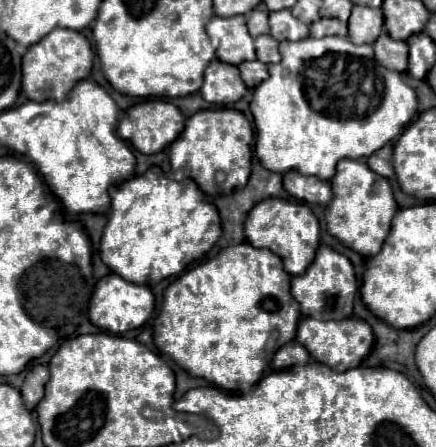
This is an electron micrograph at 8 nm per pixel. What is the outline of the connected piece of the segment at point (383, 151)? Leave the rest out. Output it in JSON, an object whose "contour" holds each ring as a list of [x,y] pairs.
{"contour":[[[387,143],[385,147],[381,147],[379,151],[375,151],[375,153],[367,159],[367,165],[369,165],[375,173],[379,173],[379,175],[391,177],[391,175],[393,175],[393,167],[391,167],[391,151],[393,151],[393,145]]]}

